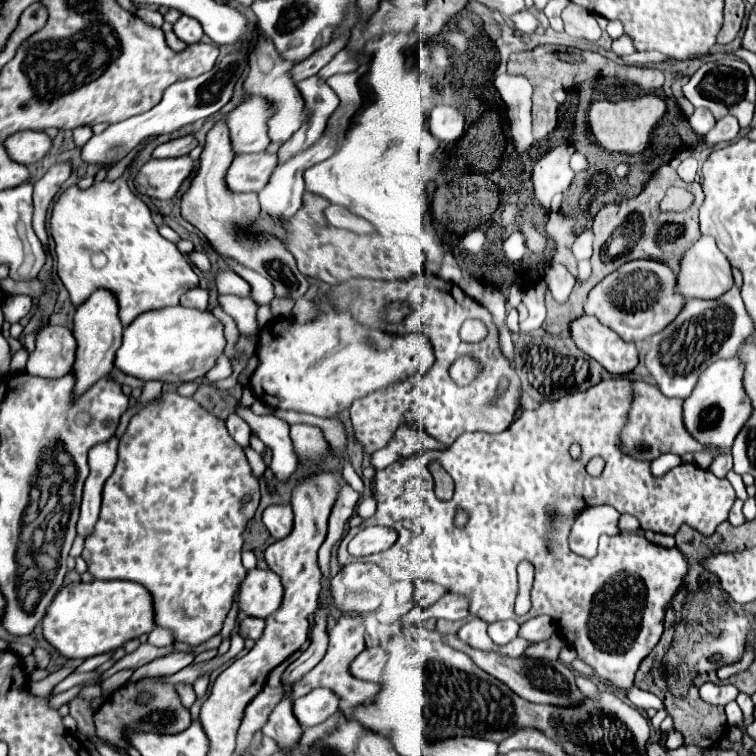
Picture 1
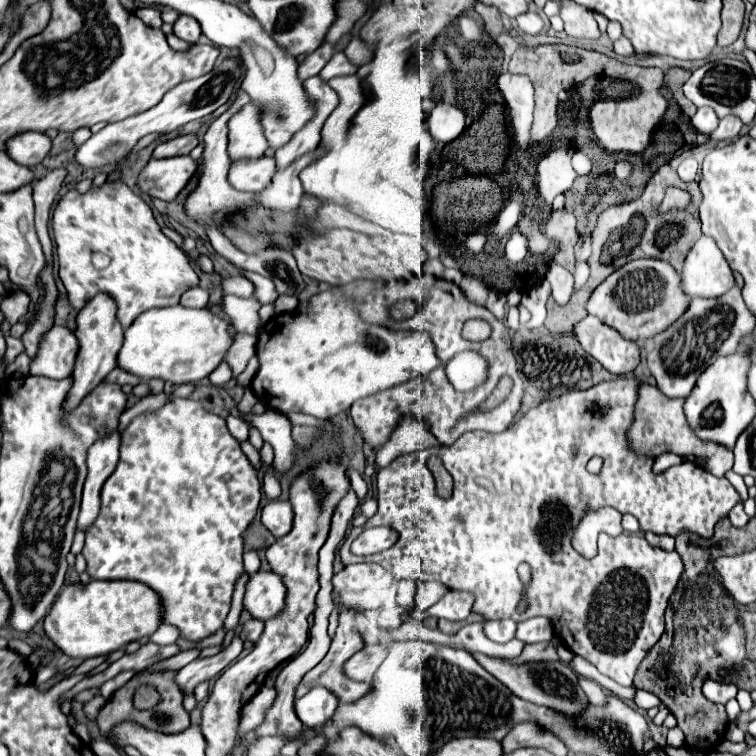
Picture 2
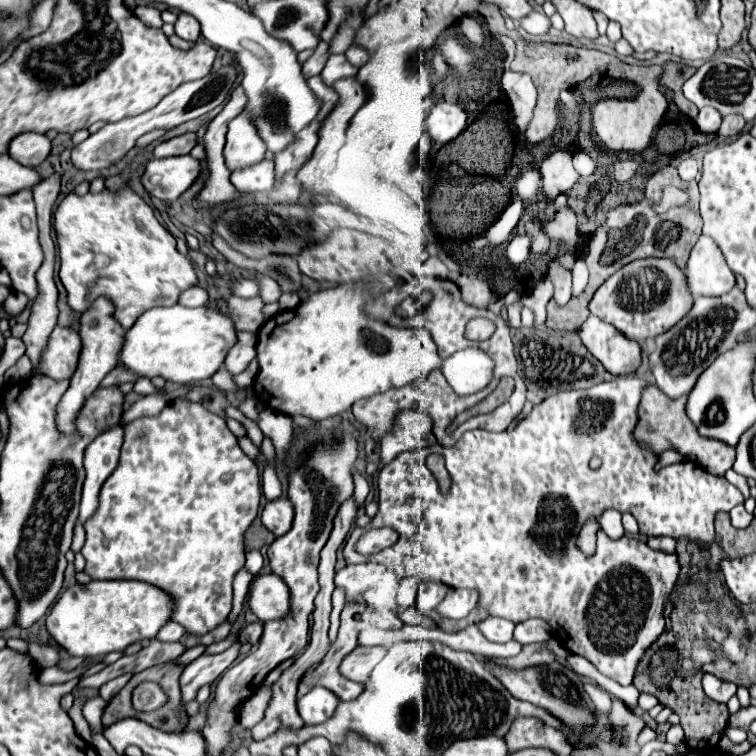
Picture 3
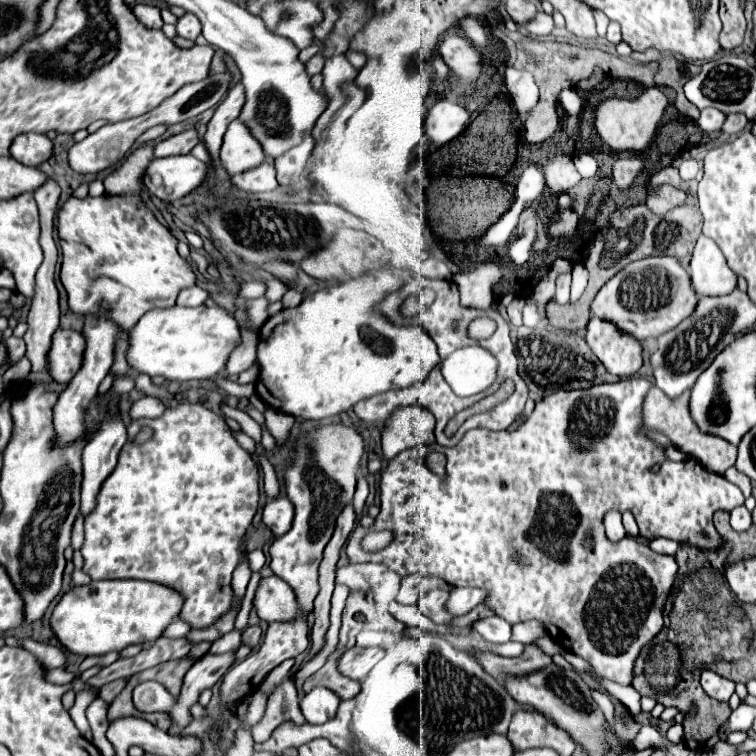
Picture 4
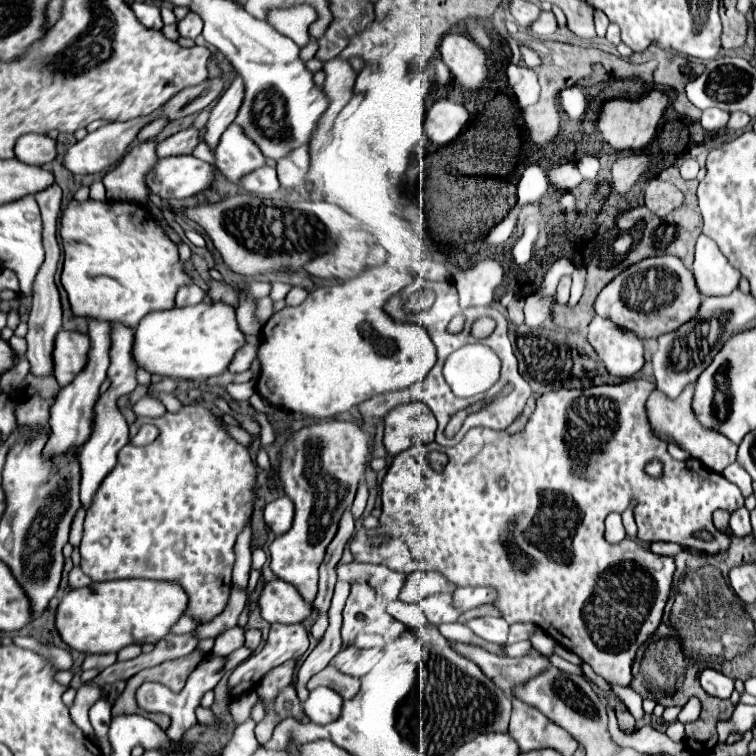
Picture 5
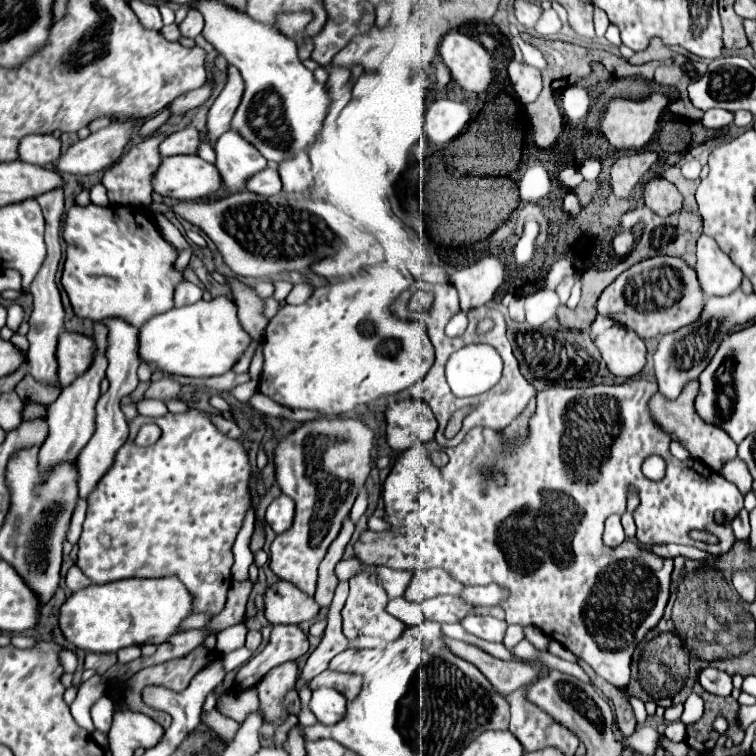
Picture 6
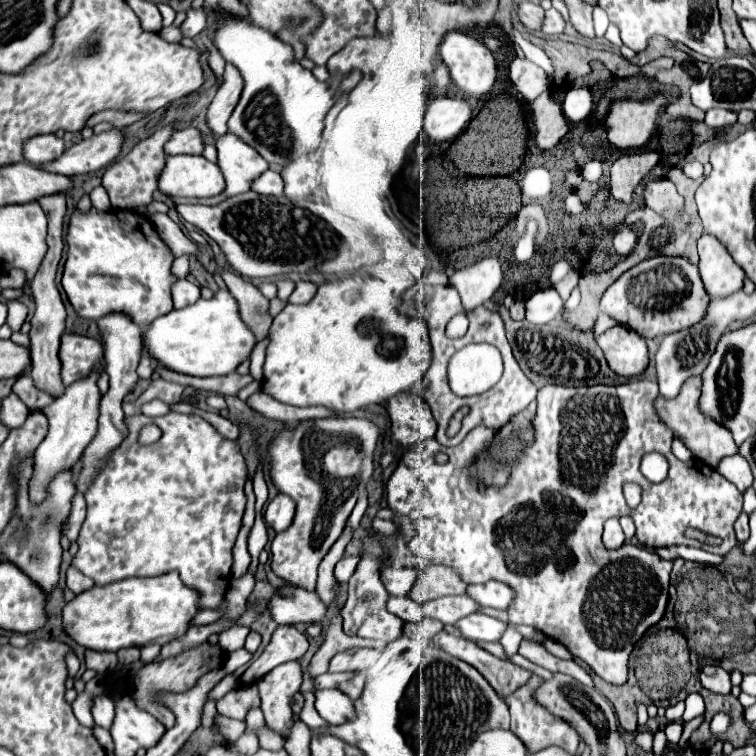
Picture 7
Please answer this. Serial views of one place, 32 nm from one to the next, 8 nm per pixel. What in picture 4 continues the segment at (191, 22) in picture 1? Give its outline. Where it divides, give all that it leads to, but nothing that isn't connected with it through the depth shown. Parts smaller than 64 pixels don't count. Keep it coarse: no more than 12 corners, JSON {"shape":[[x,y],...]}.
{"shape":[[184,14],[176,24],[178,36],[196,40],[202,24],[196,16]]}

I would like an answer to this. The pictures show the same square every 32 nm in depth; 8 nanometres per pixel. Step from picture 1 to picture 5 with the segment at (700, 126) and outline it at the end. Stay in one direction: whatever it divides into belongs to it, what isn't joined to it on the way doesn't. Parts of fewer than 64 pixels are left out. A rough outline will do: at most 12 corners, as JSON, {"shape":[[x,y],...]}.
{"shape":[[706,108],[700,124],[706,132],[726,126],[730,114],[720,108]]}

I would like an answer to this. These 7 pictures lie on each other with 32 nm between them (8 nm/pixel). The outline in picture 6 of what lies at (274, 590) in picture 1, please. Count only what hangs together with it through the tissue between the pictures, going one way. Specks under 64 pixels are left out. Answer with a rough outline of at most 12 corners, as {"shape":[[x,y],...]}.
{"shape":[[284,580],[268,586],[264,616],[302,624],[318,614],[314,598]]}

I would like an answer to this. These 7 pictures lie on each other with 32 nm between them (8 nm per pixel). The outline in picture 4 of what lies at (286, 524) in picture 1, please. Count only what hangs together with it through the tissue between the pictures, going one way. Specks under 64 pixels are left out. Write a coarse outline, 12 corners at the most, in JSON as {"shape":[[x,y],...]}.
{"shape":[[286,496],[270,500],[262,522],[274,536],[286,534],[294,506]]}

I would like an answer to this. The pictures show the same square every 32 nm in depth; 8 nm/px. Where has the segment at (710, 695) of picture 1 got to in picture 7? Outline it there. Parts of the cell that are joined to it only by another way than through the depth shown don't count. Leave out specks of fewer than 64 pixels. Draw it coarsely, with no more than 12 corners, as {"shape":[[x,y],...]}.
{"shape":[[712,666],[712,676],[706,670],[699,679],[706,690],[714,694],[730,694],[730,674]]}

